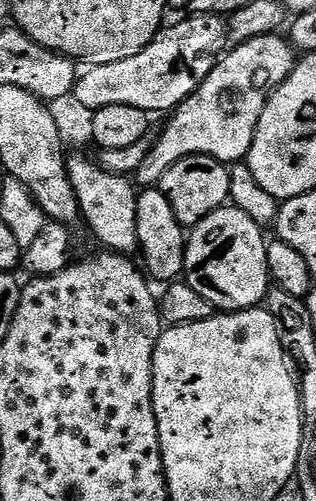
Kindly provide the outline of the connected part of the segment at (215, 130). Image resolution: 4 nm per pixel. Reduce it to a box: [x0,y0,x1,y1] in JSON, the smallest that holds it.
[135,35,295,186]

